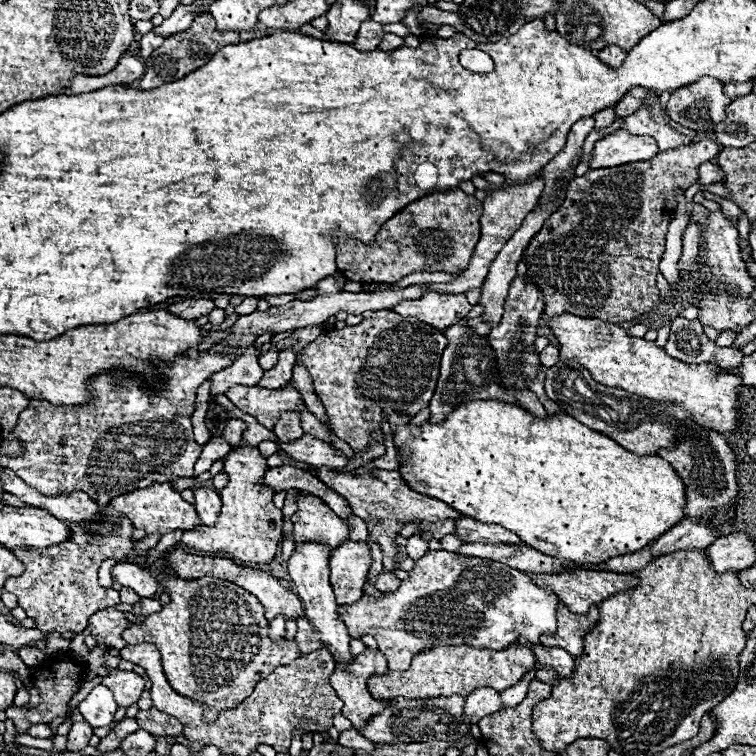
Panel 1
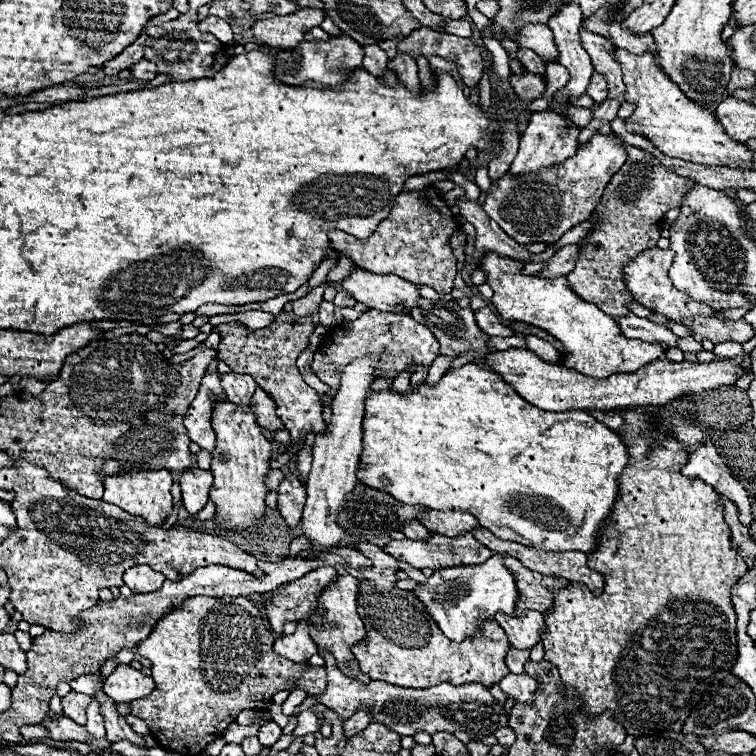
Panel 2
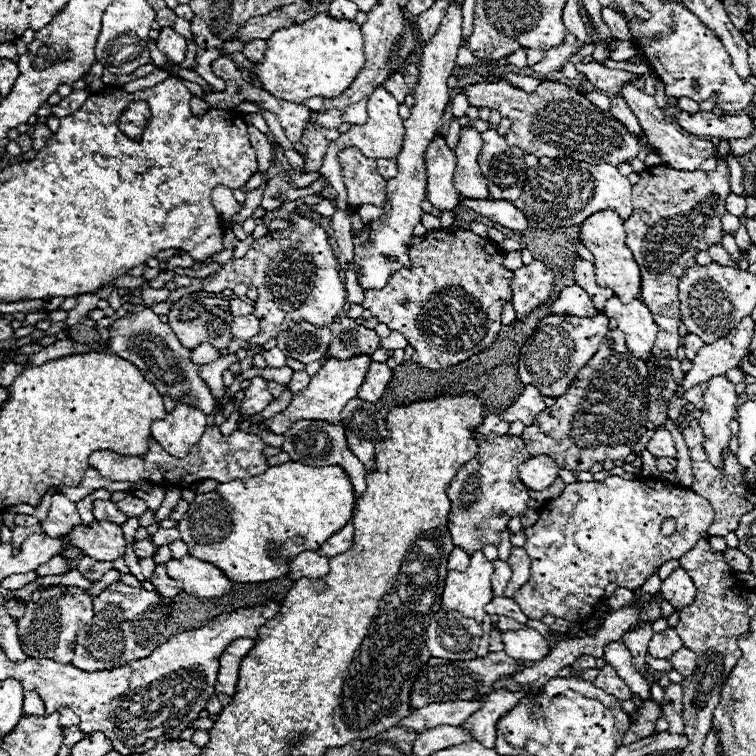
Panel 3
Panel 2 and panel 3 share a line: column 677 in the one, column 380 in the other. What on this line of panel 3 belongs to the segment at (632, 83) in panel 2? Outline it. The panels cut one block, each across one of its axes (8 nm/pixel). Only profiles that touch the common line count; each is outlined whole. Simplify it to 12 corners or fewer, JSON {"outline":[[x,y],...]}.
{"outline":[[378,86],[368,122],[330,142],[320,174],[347,204],[338,152],[357,147],[370,158],[396,158],[404,126],[398,102]]}

